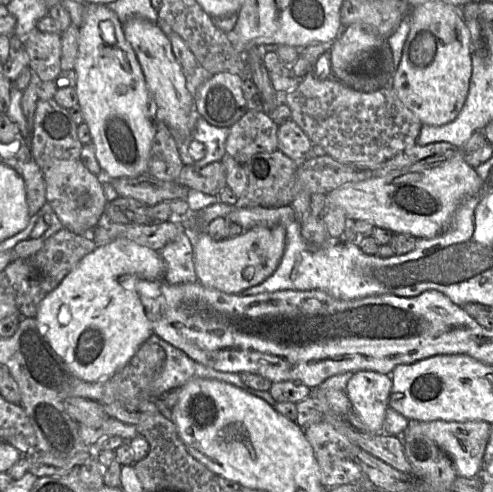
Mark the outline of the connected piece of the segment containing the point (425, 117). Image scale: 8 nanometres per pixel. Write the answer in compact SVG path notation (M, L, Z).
M432 1L412 7L410 31L390 86L423 123L444 125L453 121L466 101L472 75L471 34L462 7Z

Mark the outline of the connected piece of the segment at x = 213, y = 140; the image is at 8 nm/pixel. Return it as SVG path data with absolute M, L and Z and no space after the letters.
M198 117L192 138L205 146L205 155L199 161L194 161L194 167L202 168L212 162L220 161L225 155L228 155L225 151L228 134L228 127L214 126L204 118Z

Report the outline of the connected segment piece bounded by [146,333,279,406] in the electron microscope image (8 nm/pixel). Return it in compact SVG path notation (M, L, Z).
M154 333L146 342L159 345L165 359L159 373L152 381L152 398L163 397L169 390L181 387L192 378L215 379L238 387L252 395L266 398L273 406L277 402L269 391L259 391L248 387L239 374L221 372L202 365L191 359L185 352L172 346Z

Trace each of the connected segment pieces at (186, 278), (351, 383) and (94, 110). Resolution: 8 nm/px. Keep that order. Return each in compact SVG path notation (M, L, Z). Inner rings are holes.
M183 231L159 253L165 264L164 280L167 283L180 284L198 280L194 267L194 247Z
M374 371L354 372L347 383L345 393L371 433L381 434L392 386L391 375Z
M88 4L86 8L74 66L77 74L75 89L103 172L103 183L109 178L147 174L156 125L155 105L143 70L125 38L123 23L114 11L104 4Z

